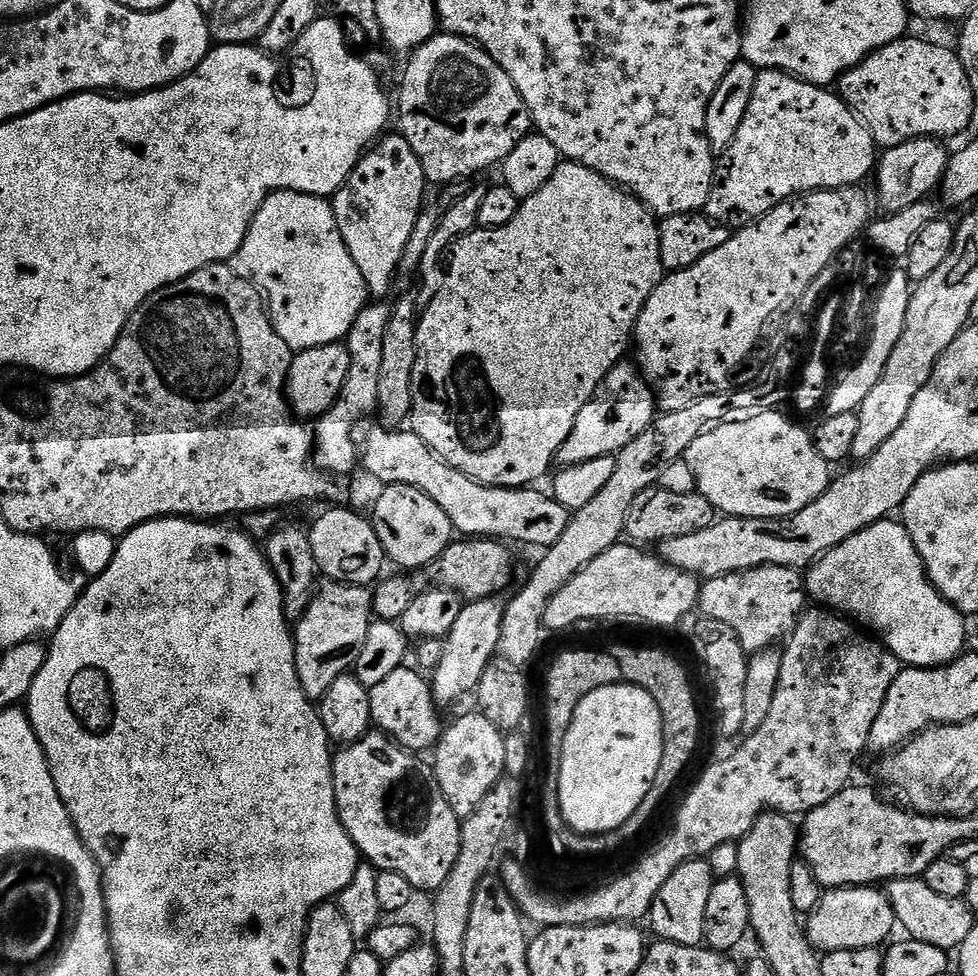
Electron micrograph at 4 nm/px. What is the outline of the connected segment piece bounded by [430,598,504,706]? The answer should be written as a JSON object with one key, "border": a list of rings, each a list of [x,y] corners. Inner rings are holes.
{"border":[[[496,598],[465,603],[462,614],[458,614],[458,622],[454,622],[447,634],[446,655],[442,657],[442,662],[438,662],[435,672],[430,676],[432,693],[436,696],[437,705],[452,704],[455,700],[462,699],[467,692],[468,695],[475,693],[482,674],[497,655],[503,613],[504,604]]]}

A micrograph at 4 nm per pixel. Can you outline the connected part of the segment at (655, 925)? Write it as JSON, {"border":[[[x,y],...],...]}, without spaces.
{"border":[[[707,859],[682,862],[682,866],[678,866],[670,878],[666,878],[662,890],[658,890],[652,903],[650,921],[653,930],[657,932],[655,935],[678,946],[701,947],[706,934],[706,905],[710,902],[713,883],[714,877]]]}

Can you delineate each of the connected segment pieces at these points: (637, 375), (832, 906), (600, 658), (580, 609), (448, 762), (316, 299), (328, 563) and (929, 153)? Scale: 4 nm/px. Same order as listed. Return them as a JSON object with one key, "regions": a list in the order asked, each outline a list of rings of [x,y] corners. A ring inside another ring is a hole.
{"regions":[[[[621,362],[612,367],[594,398],[582,406],[578,418],[574,418],[574,430],[570,430],[570,438],[566,438],[556,452],[557,469],[582,466],[582,462],[594,462],[594,458],[615,456],[626,450],[626,446],[630,446],[630,442],[634,442],[634,438],[638,438],[638,434],[642,434],[642,430],[656,420],[656,393],[639,367],[635,363],[628,363]]],[[[876,886],[825,891],[815,910],[806,916],[808,941],[821,954],[838,950],[880,948],[889,939],[887,936],[897,931],[897,928],[894,906],[890,904],[888,893]]],[[[572,648],[564,652],[548,668],[548,677],[544,680],[544,720],[548,723],[546,740],[566,738],[566,730],[570,730],[570,722],[574,718],[574,710],[578,710],[578,702],[586,698],[586,694],[594,694],[602,686],[618,684],[624,680],[622,666],[613,658],[611,651],[595,652],[592,648]]],[[[621,542],[610,546],[606,554],[598,554],[590,566],[578,570],[554,598],[550,598],[550,606],[546,606],[544,615],[544,627],[549,633],[564,632],[583,620],[616,620],[619,616],[633,616],[644,624],[653,624],[656,628],[672,628],[679,620],[684,620],[691,614],[700,602],[701,581],[690,575],[689,572],[678,570],[670,566],[659,555],[650,553],[643,547],[632,542]]],[[[472,710],[469,716],[460,716],[452,725],[445,727],[440,733],[440,741],[434,749],[434,771],[438,778],[438,786],[450,802],[450,810],[458,817],[469,816],[478,810],[478,802],[494,790],[496,783],[505,779],[506,746],[505,733],[494,726],[479,711]]],[[[305,192],[270,194],[266,202],[262,202],[258,214],[254,214],[250,230],[246,230],[246,238],[230,263],[234,274],[249,277],[253,284],[262,286],[266,293],[268,315],[272,317],[274,330],[278,330],[278,338],[296,352],[341,343],[347,337],[350,326],[354,326],[354,318],[358,318],[370,300],[358,265],[354,263],[354,258],[350,258],[346,242],[342,242],[332,205],[322,196],[311,196]]],[[[328,506],[325,512],[313,522],[312,528],[307,529],[310,538],[310,550],[314,550],[314,562],[321,577],[329,580],[337,580],[343,584],[362,584],[372,586],[381,579],[386,557],[384,547],[376,533],[376,527],[367,515],[359,516],[356,512],[351,512],[348,506]]],[[[919,136],[916,140],[907,140],[905,144],[899,144],[898,146],[894,146],[893,148],[887,149],[887,151],[885,151],[883,155],[879,157],[878,163],[874,169],[874,181],[876,180],[876,196],[874,192],[874,200],[875,203],[878,205],[878,208],[878,203],[880,203],[880,208],[882,210],[880,211],[881,213],[891,214],[906,210],[907,207],[914,206],[915,203],[918,203],[920,201],[927,201],[929,197],[932,196],[930,195],[931,192],[935,193],[937,189],[939,189],[940,182],[941,180],[943,180],[944,175],[946,174],[946,166],[948,165],[948,158],[950,155],[949,149],[944,149],[943,146],[940,144],[943,143],[941,143],[939,139],[930,136]]]]}

